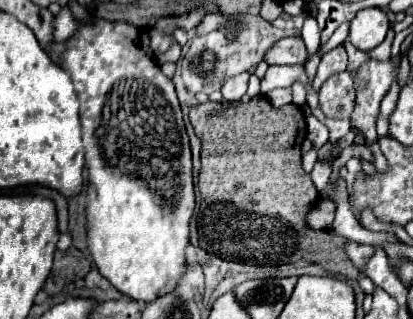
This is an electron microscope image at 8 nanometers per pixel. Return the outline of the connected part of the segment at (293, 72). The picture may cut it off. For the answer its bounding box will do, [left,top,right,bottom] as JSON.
[262,66,308,94]

